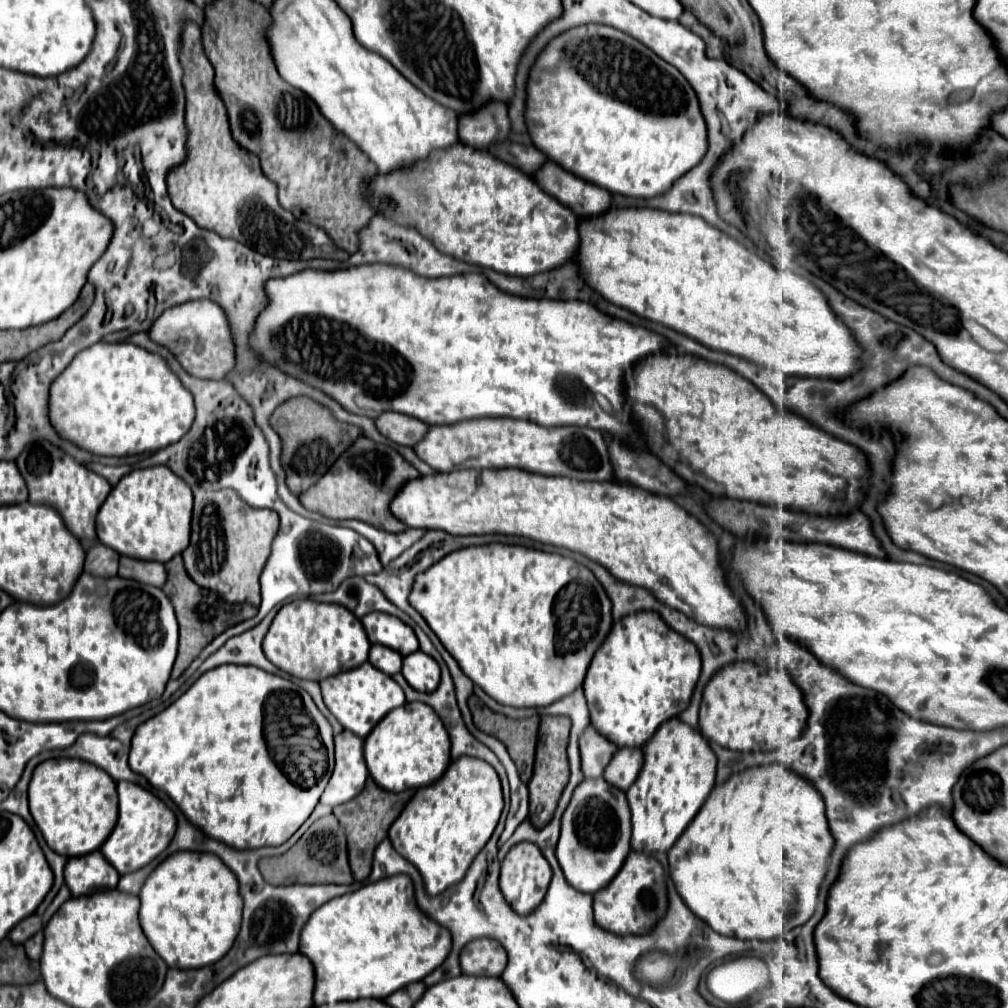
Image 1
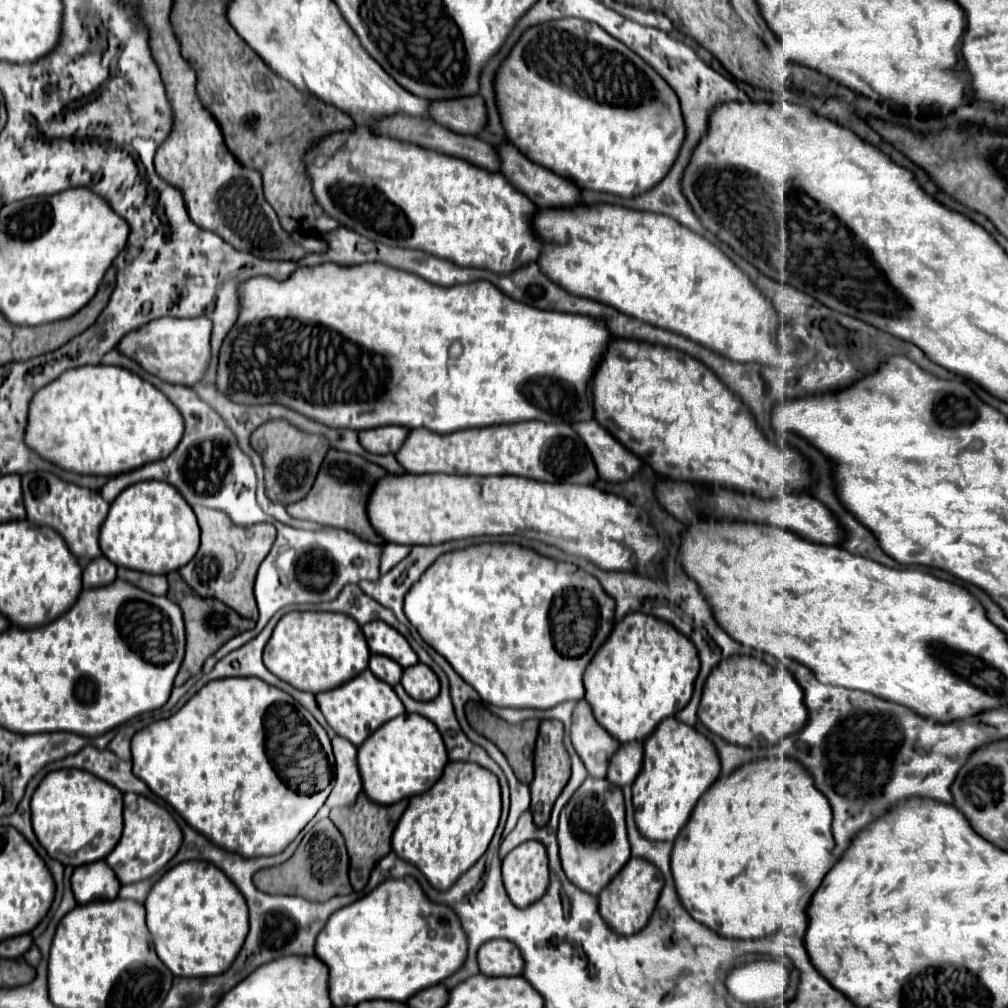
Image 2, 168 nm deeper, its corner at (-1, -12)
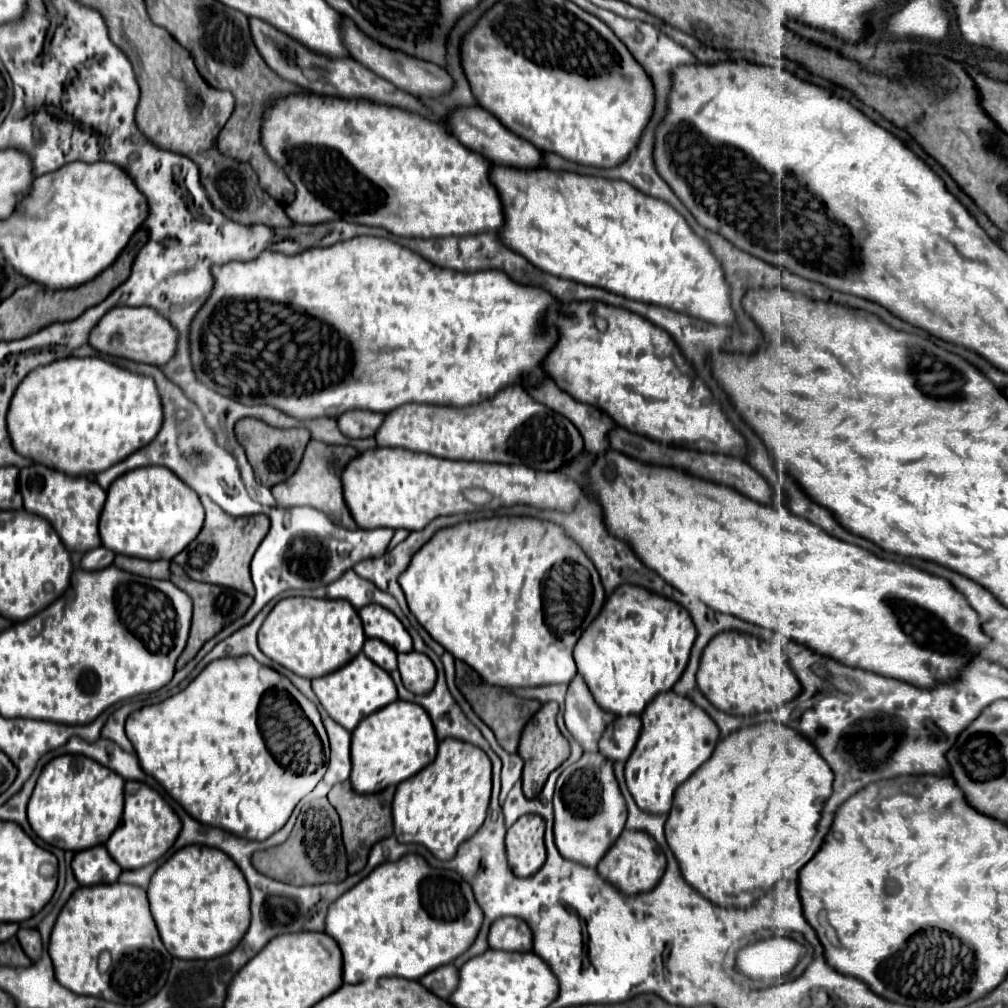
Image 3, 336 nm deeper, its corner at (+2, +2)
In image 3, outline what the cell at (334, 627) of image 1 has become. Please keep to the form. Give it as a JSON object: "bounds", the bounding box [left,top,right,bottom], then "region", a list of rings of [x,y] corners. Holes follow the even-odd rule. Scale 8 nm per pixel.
{"bounds":[260,598,366,680],"region":[[[284,598],[272,608],[264,628],[260,628],[260,650],[270,660],[308,680],[344,666],[362,650],[364,642],[366,636],[358,612],[342,599]]]}

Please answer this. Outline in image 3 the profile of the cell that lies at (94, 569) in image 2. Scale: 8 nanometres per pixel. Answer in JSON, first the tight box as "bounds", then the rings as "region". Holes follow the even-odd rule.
{"bounds":[80,546,114,570],"region":[[[98,546],[94,550],[88,550],[84,556],[82,556],[82,562],[80,566],[84,570],[100,570],[100,568],[108,568],[114,560],[114,552],[104,548],[104,546]]]}

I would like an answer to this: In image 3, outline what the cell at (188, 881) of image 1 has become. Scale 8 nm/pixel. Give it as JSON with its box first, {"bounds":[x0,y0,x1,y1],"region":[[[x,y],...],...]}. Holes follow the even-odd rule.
{"bounds":[148,846,250,958],"region":[[[186,846],[168,858],[150,880],[148,900],[160,938],[174,958],[224,956],[238,946],[250,924],[250,892],[240,868],[208,846]]]}

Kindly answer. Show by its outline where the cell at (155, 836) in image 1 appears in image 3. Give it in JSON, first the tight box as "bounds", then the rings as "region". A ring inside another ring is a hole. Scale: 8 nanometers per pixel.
{"bounds":[106,780,182,870],"region":[[[134,780],[126,782],[124,798],[126,800],[124,800],[122,822],[108,838],[106,848],[122,870],[134,870],[162,858],[168,852],[168,848],[174,844],[182,824],[176,812],[168,806],[168,802],[156,790],[152,790],[142,782],[134,782]]]}

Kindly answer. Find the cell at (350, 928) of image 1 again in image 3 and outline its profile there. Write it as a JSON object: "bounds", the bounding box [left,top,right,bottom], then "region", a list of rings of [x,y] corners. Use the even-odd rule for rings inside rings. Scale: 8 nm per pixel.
{"bounds":[324,854,482,984],"region":[[[406,854],[402,856],[398,862],[384,862],[380,864],[378,868],[374,868],[364,880],[360,880],[354,888],[350,888],[348,892],[344,892],[336,902],[330,904],[328,908],[328,916],[326,916],[326,928],[324,932],[328,936],[332,936],[336,940],[336,944],[340,946],[342,950],[342,960],[344,960],[344,966],[342,966],[342,978],[346,984],[358,984],[358,982],[364,982],[364,980],[378,980],[378,978],[406,978],[406,980],[420,980],[422,976],[426,976],[428,972],[432,972],[434,968],[438,966],[444,966],[448,962],[452,962],[454,958],[458,958],[462,952],[466,952],[470,948],[470,944],[474,942],[478,930],[480,930],[480,924],[482,924],[482,912],[474,900],[474,894],[468,886],[468,882],[460,880],[456,872],[450,872],[450,870],[436,870],[436,868],[430,868],[426,864],[426,860],[418,854]]]}

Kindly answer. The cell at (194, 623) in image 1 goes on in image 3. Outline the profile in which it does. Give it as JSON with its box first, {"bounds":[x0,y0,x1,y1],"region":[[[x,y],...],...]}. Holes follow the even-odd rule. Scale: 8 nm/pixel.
{"bounds":[170,562,252,670],"region":[[[172,562],[170,564],[170,580],[172,584],[176,584],[180,590],[184,590],[192,602],[194,602],[194,616],[192,616],[192,628],[190,628],[190,638],[188,638],[188,644],[184,648],[184,652],[180,654],[178,662],[176,662],[176,670],[180,670],[186,662],[190,662],[198,650],[204,646],[204,642],[208,642],[212,636],[216,636],[226,624],[238,620],[240,616],[244,616],[246,608],[252,604],[252,598],[242,594],[242,592],[236,592],[236,590],[230,590],[230,588],[224,588],[224,586],[214,586],[214,584],[204,584],[204,582],[196,582],[192,578],[186,576],[186,572],[176,564]]]}

